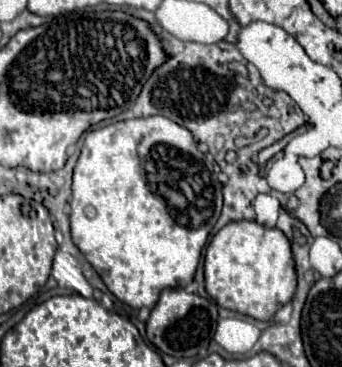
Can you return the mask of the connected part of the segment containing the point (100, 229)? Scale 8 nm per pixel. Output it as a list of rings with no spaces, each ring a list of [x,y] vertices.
[[[141,117],[141,119],[127,119],[127,121],[119,121],[119,123],[111,123],[107,127],[99,127],[87,133],[85,141],[83,141],[83,149],[79,155],[79,161],[75,165],[75,173],[73,173],[73,195],[71,195],[71,235],[73,235],[73,243],[79,247],[79,251],[85,255],[85,259],[93,265],[93,269],[99,273],[99,277],[103,279],[103,283],[107,285],[107,289],[123,303],[127,303],[129,307],[141,309],[153,309],[161,291],[167,287],[187,287],[193,277],[195,277],[195,269],[199,265],[201,259],[201,251],[207,243],[207,237],[213,229],[213,225],[219,219],[221,213],[221,183],[217,179],[215,173],[215,161],[213,157],[207,153],[201,153],[197,149],[197,143],[193,139],[193,135],[177,125],[175,121],[167,119],[167,117]]]

